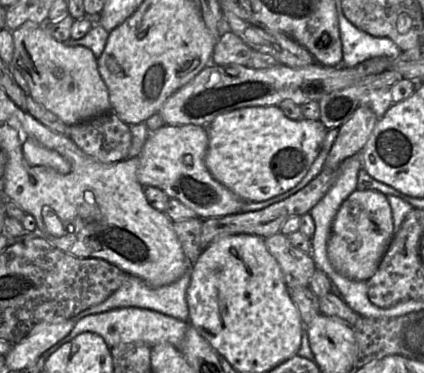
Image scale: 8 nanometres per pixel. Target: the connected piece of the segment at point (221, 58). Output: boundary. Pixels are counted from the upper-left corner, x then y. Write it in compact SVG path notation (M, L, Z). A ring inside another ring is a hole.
M233 32L220 36L215 44L212 62L218 65L238 64L247 66L253 49Z

